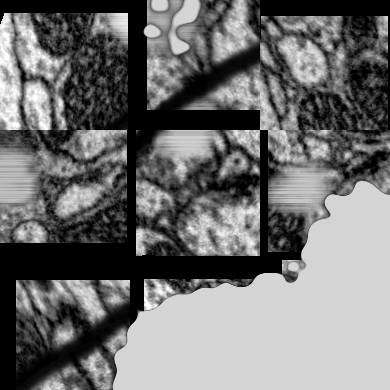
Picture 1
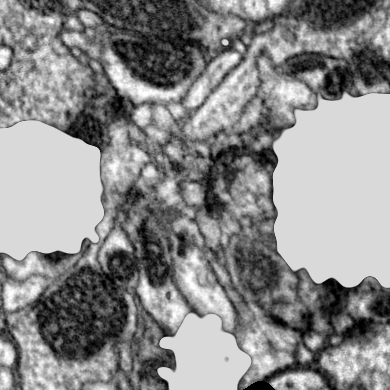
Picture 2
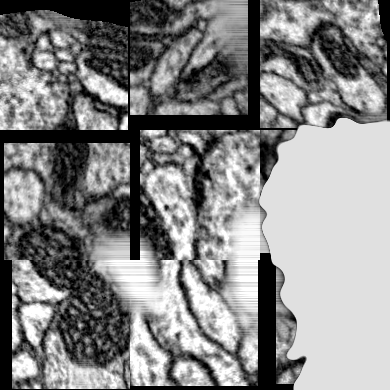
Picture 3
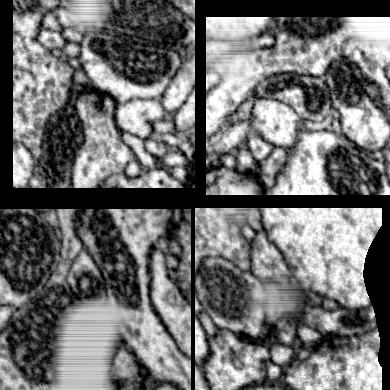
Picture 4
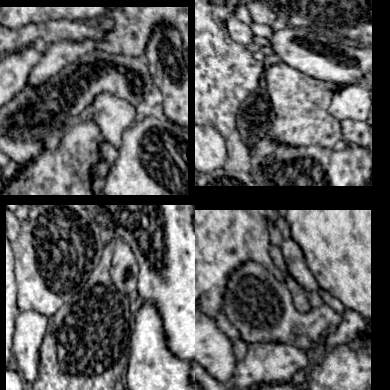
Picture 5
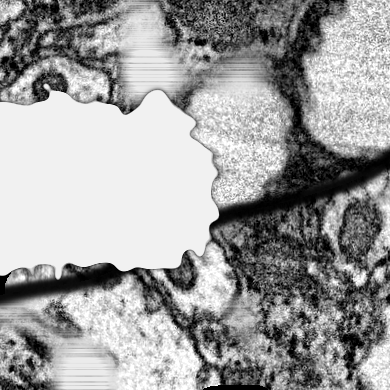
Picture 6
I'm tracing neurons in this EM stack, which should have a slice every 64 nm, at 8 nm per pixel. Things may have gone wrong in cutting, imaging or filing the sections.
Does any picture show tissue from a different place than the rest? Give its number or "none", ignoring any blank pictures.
6

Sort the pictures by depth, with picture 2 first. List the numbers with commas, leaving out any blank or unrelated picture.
2, 4, 3, 5, 1

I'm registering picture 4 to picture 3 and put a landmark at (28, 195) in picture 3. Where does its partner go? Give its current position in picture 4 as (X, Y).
(17, 163)

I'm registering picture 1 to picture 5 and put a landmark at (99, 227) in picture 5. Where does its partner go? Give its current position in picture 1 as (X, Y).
(363, 118)

